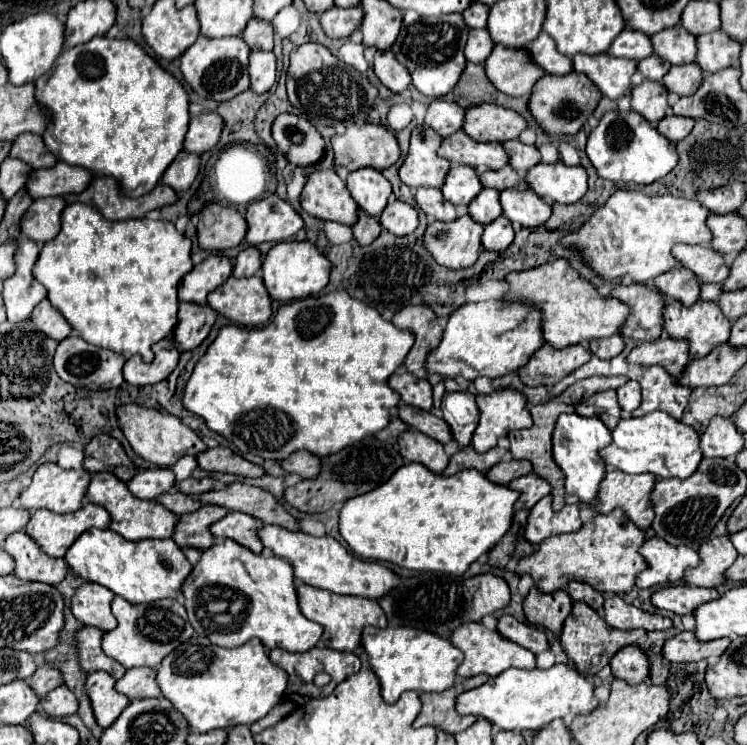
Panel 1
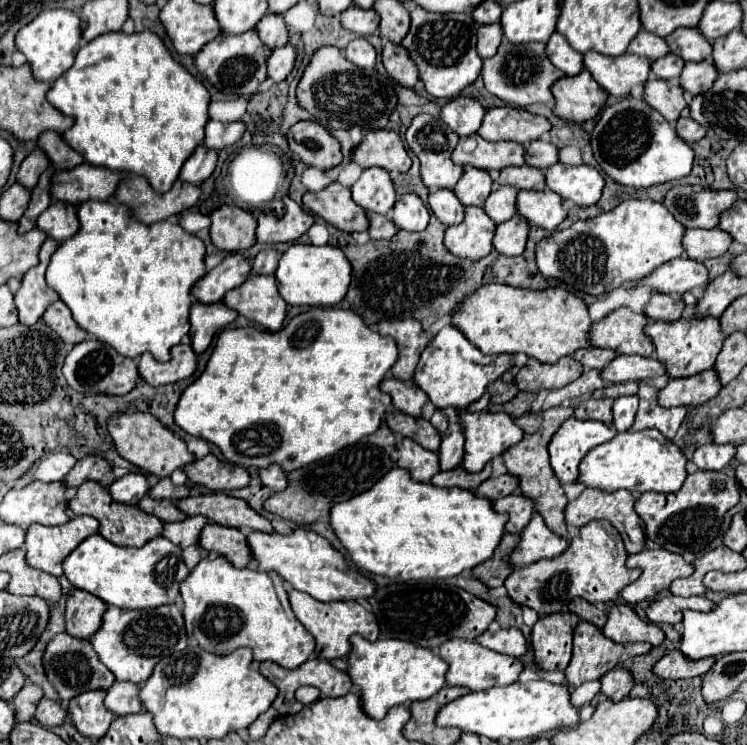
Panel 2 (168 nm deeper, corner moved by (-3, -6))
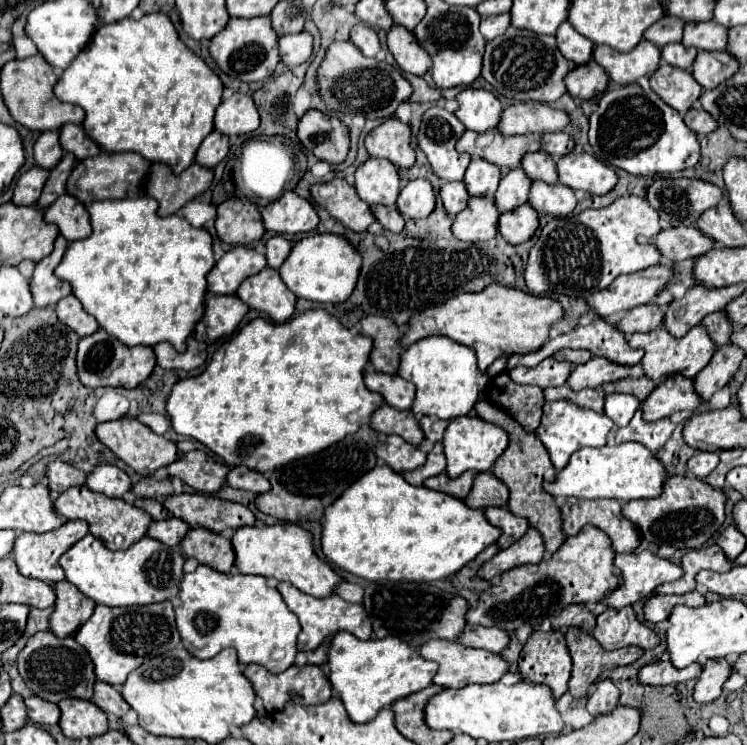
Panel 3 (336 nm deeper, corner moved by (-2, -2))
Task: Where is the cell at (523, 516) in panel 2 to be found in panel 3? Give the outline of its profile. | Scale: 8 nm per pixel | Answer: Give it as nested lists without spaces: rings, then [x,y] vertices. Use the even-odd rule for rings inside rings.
[[[486,508],[484,516],[488,518],[490,524],[498,526],[502,530],[496,546],[500,546],[500,550],[512,546],[520,536],[524,536],[524,532],[528,530],[528,522],[520,516],[514,516],[510,510],[506,508]]]

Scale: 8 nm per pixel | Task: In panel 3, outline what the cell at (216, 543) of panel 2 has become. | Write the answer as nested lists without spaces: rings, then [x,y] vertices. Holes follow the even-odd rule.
[[[206,528],[188,530],[180,542],[180,548],[186,558],[196,558],[198,564],[206,564],[218,572],[226,574],[234,566],[234,550],[230,540]]]

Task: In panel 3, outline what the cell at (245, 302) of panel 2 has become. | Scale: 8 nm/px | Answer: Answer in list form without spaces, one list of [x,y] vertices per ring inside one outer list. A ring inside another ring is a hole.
[[[268,266],[252,278],[246,278],[238,288],[238,296],[244,304],[266,312],[276,322],[286,322],[296,306],[296,294],[280,280],[278,270]]]

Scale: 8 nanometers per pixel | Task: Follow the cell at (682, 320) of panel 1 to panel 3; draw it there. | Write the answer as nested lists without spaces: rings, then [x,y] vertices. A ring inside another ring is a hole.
[[[694,326],[684,338],[676,340],[672,338],[666,330],[656,328],[652,332],[646,334],[632,334],[628,338],[628,346],[630,348],[642,348],[644,350],[644,358],[642,358],[642,370],[648,378],[652,378],[654,382],[664,382],[668,376],[672,374],[682,374],[686,378],[694,378],[712,358],[714,354],[714,342],[710,340],[708,332],[704,326]]]

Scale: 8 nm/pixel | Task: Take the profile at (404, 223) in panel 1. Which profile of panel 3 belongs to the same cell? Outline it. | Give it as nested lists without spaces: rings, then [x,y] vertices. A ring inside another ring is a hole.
[[[418,178],[418,180],[410,180],[398,196],[398,210],[402,216],[406,218],[426,218],[436,204],[436,194],[434,188],[428,180]]]

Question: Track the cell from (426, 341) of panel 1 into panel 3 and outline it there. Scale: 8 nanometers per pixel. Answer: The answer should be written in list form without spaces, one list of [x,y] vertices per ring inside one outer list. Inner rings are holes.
[[[364,316],[360,320],[360,334],[370,336],[374,346],[370,354],[370,364],[384,374],[396,374],[400,364],[400,330],[384,316]]]

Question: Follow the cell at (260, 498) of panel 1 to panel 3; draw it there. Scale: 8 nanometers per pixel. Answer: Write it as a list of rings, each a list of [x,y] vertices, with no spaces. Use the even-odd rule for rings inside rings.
[[[172,494],[164,500],[164,508],[170,516],[176,516],[190,526],[202,526],[210,532],[224,532],[236,530],[240,526],[256,524],[254,514],[236,502],[220,500],[216,496],[202,496],[194,494]]]

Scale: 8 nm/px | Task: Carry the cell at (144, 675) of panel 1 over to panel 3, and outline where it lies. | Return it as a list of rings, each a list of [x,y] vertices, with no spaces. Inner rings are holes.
[[[96,682],[92,702],[100,710],[104,710],[106,714],[114,714],[118,718],[122,718],[130,710],[130,706],[124,702],[124,698],[120,696],[120,692],[114,686],[108,686],[104,682]]]

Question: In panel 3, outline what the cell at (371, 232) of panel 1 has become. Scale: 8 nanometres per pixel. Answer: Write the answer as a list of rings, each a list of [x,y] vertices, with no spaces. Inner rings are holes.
[[[370,206],[370,208],[376,220],[384,226],[384,230],[390,230],[390,232],[404,230],[404,218],[400,216],[396,206]]]

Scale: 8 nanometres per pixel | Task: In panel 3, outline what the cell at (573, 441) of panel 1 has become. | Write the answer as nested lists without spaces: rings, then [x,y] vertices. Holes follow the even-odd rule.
[[[558,400],[544,404],[544,416],[542,416],[542,424],[536,430],[536,438],[540,438],[540,442],[548,450],[556,470],[562,470],[568,464],[570,456],[582,446],[598,446],[596,442],[606,442],[612,426],[614,426],[612,420],[604,414],[584,410],[568,400]]]

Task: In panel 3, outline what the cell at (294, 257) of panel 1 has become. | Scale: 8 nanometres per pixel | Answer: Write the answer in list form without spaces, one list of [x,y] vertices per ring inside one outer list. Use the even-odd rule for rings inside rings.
[[[312,234],[292,246],[290,256],[280,268],[280,276],[298,298],[306,298],[322,304],[326,302],[338,304],[348,300],[348,296],[352,294],[360,274],[360,262],[362,258],[358,250],[344,236]]]

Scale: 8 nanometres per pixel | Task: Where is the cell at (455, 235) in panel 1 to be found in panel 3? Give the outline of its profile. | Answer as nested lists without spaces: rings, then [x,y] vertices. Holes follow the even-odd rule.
[[[470,198],[466,210],[462,210],[452,226],[458,240],[480,242],[490,240],[498,232],[500,212],[496,210],[494,198]]]

